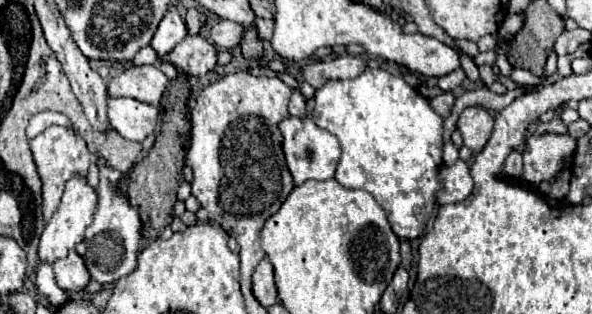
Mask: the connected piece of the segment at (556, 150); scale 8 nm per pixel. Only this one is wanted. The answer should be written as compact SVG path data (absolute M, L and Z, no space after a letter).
M542 134L530 136L524 142L524 172L522 178L534 186L544 180L552 180L566 156L572 156L576 148L576 140L572 136L556 136L556 134Z

